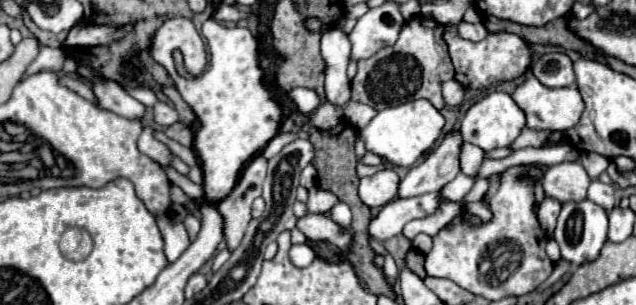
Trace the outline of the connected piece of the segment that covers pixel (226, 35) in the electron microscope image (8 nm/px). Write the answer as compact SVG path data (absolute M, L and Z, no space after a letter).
M169 18L161 24L159 32L155 32L151 40L151 56L169 72L179 94L201 122L199 130L195 132L193 148L203 164L205 200L219 202L229 194L229 190L233 190L243 164L251 160L255 152L265 148L265 144L277 134L283 108L263 82L263 70L257 58L257 40L249 28L225 26L221 22L207 20L201 28L201 34L205 34L205 40L209 40L207 70L195 80L181 78L171 56L171 42L181 30L181 24L187 24L187 18Z

